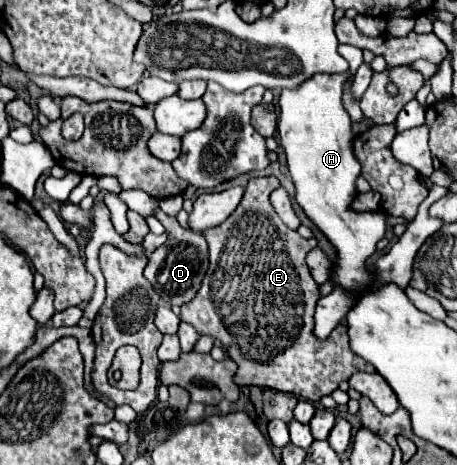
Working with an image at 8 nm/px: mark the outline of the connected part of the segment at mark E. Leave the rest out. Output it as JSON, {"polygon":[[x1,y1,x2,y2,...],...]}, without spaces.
{"polygon":[[275,176,249,180,237,210,223,224,203,232,209,242,211,266,197,296,181,306,179,318,191,324,199,334,213,336,223,344,227,356,239,366,235,374,235,382,239,386,263,386,279,392,291,392,301,400,319,402,321,396,337,390,337,386,343,380,349,380,351,374,359,370,375,372,375,366,351,352,347,326,343,322,325,340,313,336,313,310,321,294,319,284,309,274,305,256,317,246,317,240,305,240,281,222,269,202,269,194,275,188,279,188,279,180]]}

